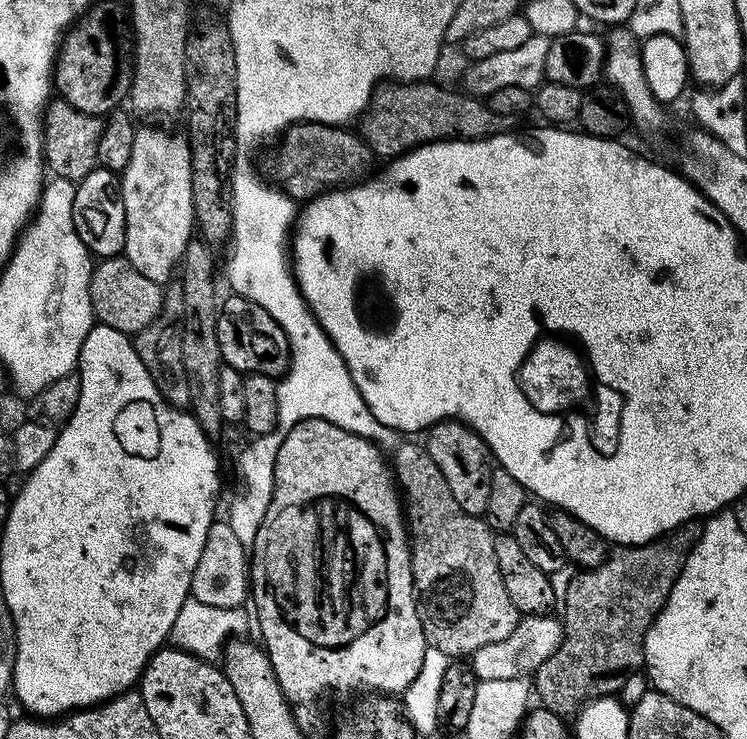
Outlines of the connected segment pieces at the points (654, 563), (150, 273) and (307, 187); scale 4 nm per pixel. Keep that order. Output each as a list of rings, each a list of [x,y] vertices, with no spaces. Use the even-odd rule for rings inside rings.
[[[699,519],[689,520],[675,532],[669,532],[649,544],[613,547],[602,566],[577,571],[576,577],[566,587],[565,608],[562,611],[564,637],[561,645],[534,673],[534,692],[540,695],[539,703],[543,707],[565,718],[575,717],[590,697],[619,693],[624,678],[644,668],[644,636],[668,601],[668,595],[672,593],[676,579],[688,561],[689,552],[700,541],[701,531]]]
[[[141,127],[134,138],[130,162],[120,176],[122,206],[126,210],[123,255],[146,278],[161,286],[173,279],[186,246],[194,238],[192,149],[189,141],[180,136],[171,136],[160,128]]]
[[[303,123],[293,124],[283,133],[284,149],[276,160],[277,178],[275,177],[282,185],[283,191],[297,202],[307,202],[313,196],[319,196],[321,192],[365,179],[373,171],[373,154],[363,138],[355,131],[348,131],[352,130],[334,124]]]

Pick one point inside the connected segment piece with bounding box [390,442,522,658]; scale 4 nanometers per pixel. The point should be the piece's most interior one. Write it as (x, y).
(461, 602)

